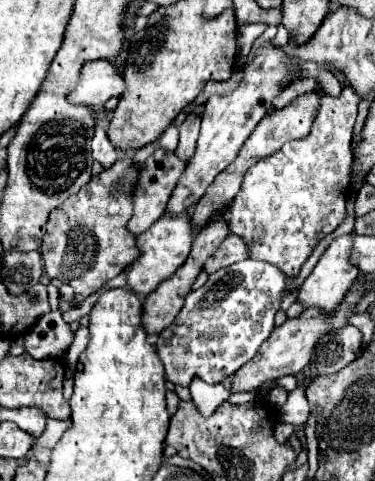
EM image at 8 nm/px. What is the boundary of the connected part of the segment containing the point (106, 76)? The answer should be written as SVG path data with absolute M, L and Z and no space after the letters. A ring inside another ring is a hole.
M90 60L80 70L78 86L68 94L68 102L84 106L104 106L112 96L124 94L124 80L108 60Z

